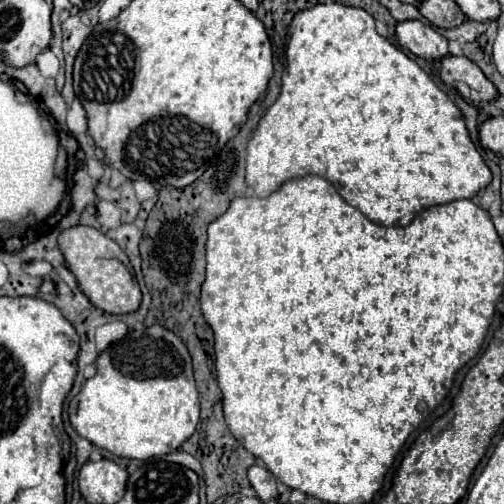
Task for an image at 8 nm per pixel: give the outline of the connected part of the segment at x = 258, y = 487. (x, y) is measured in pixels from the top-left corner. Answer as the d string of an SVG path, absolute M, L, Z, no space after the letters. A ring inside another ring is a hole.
M255 464L255 466L249 470L249 476L247 476L247 478L249 478L253 490L257 492L257 496L259 496L263 502L279 500L277 480L275 480L275 476L273 476L263 464Z

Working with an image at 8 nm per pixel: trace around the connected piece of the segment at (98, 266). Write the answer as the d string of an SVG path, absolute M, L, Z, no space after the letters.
M73 226L63 230L59 236L59 248L65 256L67 268L77 278L81 292L103 312L107 314L129 314L135 312L141 304L141 290L139 284L133 280L133 274L125 264L129 264L127 254L121 250L117 242L109 236L101 234L89 226Z

